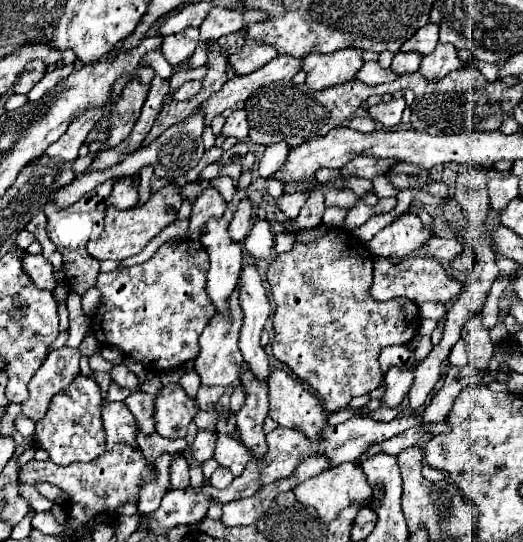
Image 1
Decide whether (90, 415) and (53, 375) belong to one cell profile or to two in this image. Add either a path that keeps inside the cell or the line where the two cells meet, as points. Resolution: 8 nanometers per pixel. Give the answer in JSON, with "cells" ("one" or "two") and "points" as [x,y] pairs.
{"cells":"two","points":[[35,422],[44,417],[52,397],[56,393],[60,393],[61,390],[67,389],[73,378],[80,372]]}

